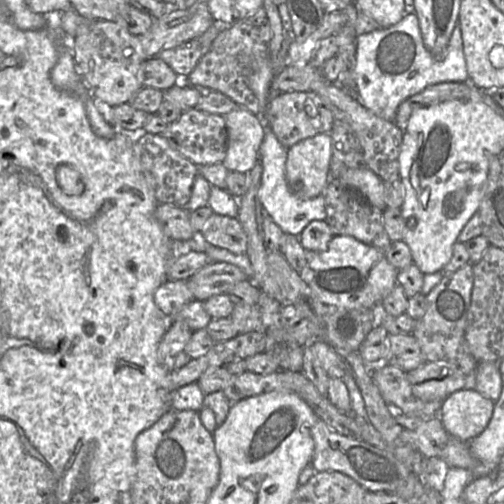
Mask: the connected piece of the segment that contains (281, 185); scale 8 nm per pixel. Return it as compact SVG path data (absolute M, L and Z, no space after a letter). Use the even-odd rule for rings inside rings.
M263 122L264 139L259 150L262 164L261 185L258 192L260 202L273 221L286 234L299 236L304 228L313 220L325 220L327 217L324 195L304 199L290 189L286 179L286 161L288 148L280 143L269 126Z

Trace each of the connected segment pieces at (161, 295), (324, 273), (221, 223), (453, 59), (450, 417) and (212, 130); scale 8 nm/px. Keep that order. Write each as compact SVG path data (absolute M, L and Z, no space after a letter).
M166 280L154 293L155 304L168 316L175 315L193 299L187 280Z
M335 235L325 251L306 251L308 266L302 271L301 278L313 293L326 305L346 310L370 309L381 303L397 283L399 270L391 265L384 253L352 236Z
M213 213L201 233L196 234L201 235L208 243L234 254L244 254L247 251L247 235L238 218Z
M415 13L408 14L408 15L405 14L405 16L402 18L402 20L399 23L389 28L377 29L372 32L357 36L356 64L355 64L355 69L354 69L354 80L356 84L356 95L357 95L356 98L365 106L366 109L370 110L371 112L373 112L375 115L379 116L380 118L383 118L391 122L392 121L395 122L395 117L396 117L396 113L397 113L397 109L399 105L403 101L408 99L409 97L422 92L426 87L439 84L439 83L445 83L445 82L458 82L458 83L468 82L469 76L468 76L468 71L466 67L465 55L463 51L461 27L460 27L459 21L457 20L456 22L456 26L454 27L451 38L446 48L446 57L442 61L436 60L433 57L433 55L425 48L423 44L421 32L420 32L418 18Z
M463 388L443 401L440 418L451 436L469 441L486 428L493 409L494 401L476 389Z
M193 108L182 112L180 117L167 124L166 129L159 135L168 142L171 148L196 166L222 163L226 157L228 134L226 121L222 115Z

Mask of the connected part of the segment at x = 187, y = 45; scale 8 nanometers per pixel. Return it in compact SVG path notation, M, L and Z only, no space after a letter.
M194 39L161 51L158 58L167 63L181 79L186 79L205 53L202 43Z

